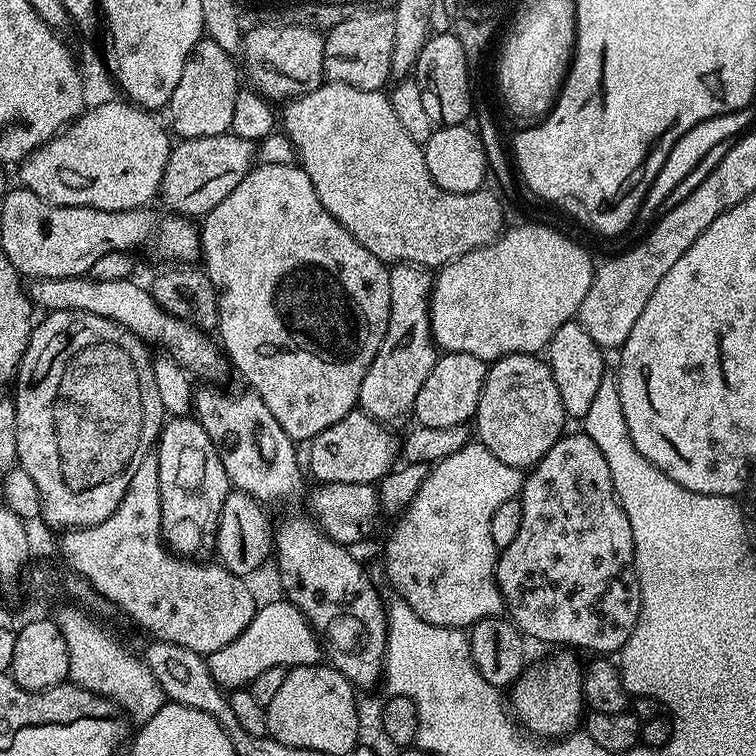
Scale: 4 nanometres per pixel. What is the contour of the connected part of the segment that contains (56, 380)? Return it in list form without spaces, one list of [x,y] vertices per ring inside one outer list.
[[[50,312],[43,318],[45,320],[41,324],[39,321],[33,327],[32,337],[26,346],[26,354],[20,363],[20,372],[14,381],[18,467],[26,470],[26,474],[30,474],[30,478],[34,478],[34,486],[38,486],[40,491],[40,516],[50,527],[67,530],[98,526],[98,522],[106,522],[106,518],[110,518],[110,514],[114,514],[114,510],[118,510],[118,502],[122,502],[122,498],[130,486],[130,478],[134,478],[139,464],[142,463],[142,458],[146,458],[146,454],[153,451],[160,430],[166,423],[166,413],[162,401],[158,398],[158,386],[154,386],[150,352],[144,341],[139,340],[133,332],[126,330],[121,324],[115,324],[112,320],[98,318],[98,314]]]

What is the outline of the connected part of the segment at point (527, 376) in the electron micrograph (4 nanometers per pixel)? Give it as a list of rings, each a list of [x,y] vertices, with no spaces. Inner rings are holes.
[[[519,352],[504,356],[501,360],[493,360],[488,364],[486,382],[482,386],[482,394],[478,398],[478,410],[474,417],[474,432],[479,443],[494,454],[506,466],[514,466],[521,470],[531,469],[538,461],[565,435],[566,417],[562,398],[558,394],[558,386],[554,386],[552,369],[539,355]]]

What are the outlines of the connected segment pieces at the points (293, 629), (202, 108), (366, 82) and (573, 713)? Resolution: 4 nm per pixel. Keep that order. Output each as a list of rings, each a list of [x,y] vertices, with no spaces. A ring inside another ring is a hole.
[[[286,598],[278,599],[270,605],[257,607],[250,626],[234,642],[222,646],[222,650],[207,653],[208,669],[225,690],[240,690],[251,685],[262,670],[270,670],[270,666],[282,669],[295,668],[297,664],[319,664],[322,660],[322,641],[312,629],[312,623]]]
[[[201,38],[196,43],[186,58],[186,66],[182,66],[182,78],[178,78],[178,86],[174,86],[170,101],[170,128],[180,140],[222,135],[231,129],[234,98],[242,87],[242,81],[236,77],[236,63],[233,56],[218,46],[218,42]]]
[[[378,8],[340,21],[325,35],[325,77],[333,83],[354,86],[356,89],[379,91],[385,87],[382,79],[391,77],[393,44],[394,13],[389,9]]]
[[[571,651],[557,652],[560,653],[557,654],[556,660],[550,661],[549,664],[525,667],[522,675],[510,688],[510,708],[519,727],[536,738],[559,738],[577,731],[586,712],[582,690],[584,668],[572,657],[575,655]]]

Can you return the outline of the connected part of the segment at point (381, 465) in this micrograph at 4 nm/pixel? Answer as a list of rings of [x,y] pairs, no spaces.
[[[354,410],[346,414],[342,422],[326,426],[326,430],[322,430],[322,434],[315,436],[307,445],[307,471],[309,468],[320,484],[375,485],[393,470],[397,463],[395,460],[398,460],[398,440],[388,432],[391,431],[372,416],[367,416],[362,410]]]

